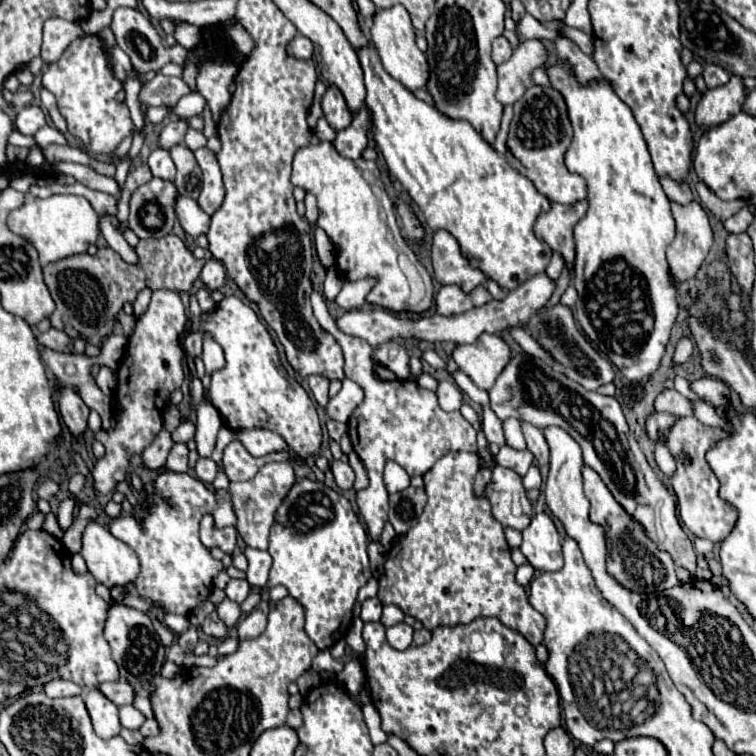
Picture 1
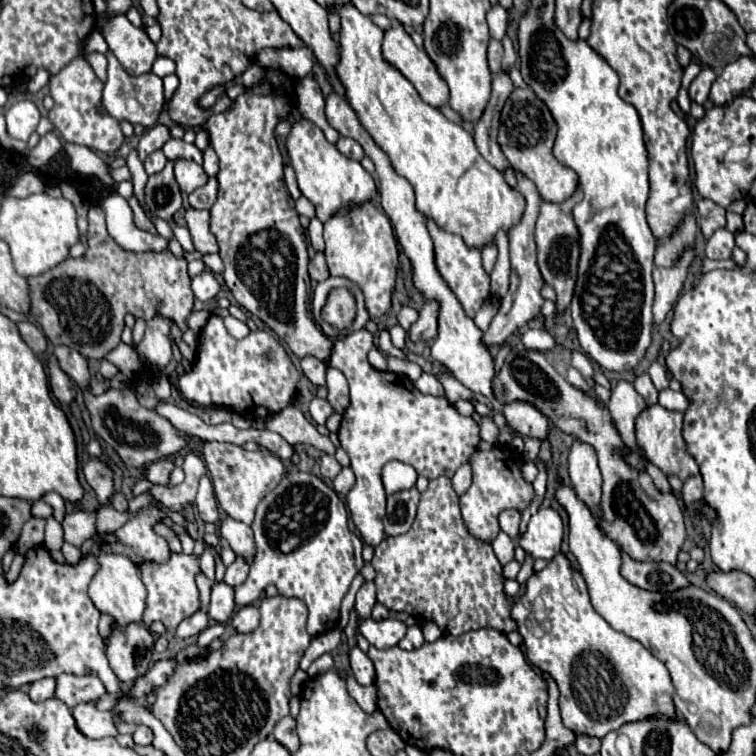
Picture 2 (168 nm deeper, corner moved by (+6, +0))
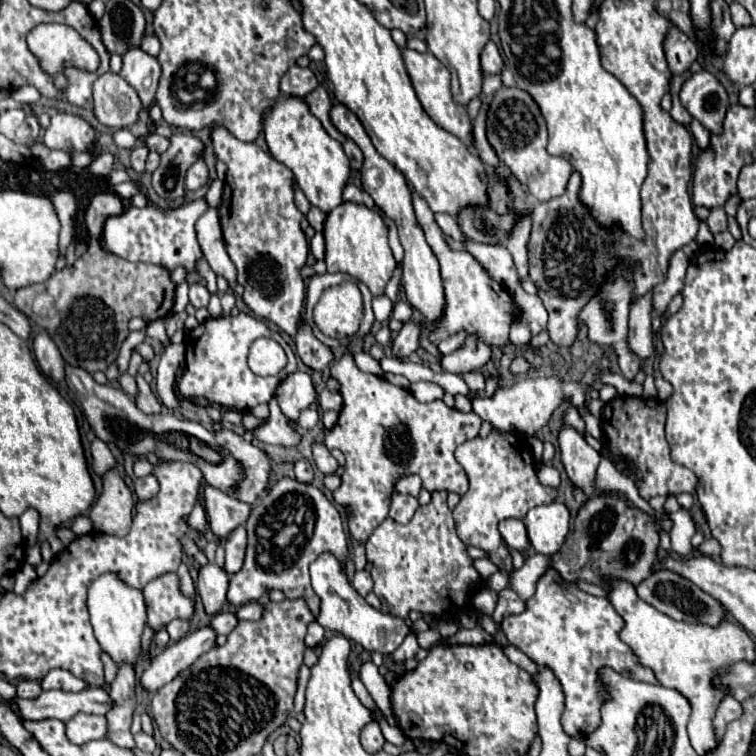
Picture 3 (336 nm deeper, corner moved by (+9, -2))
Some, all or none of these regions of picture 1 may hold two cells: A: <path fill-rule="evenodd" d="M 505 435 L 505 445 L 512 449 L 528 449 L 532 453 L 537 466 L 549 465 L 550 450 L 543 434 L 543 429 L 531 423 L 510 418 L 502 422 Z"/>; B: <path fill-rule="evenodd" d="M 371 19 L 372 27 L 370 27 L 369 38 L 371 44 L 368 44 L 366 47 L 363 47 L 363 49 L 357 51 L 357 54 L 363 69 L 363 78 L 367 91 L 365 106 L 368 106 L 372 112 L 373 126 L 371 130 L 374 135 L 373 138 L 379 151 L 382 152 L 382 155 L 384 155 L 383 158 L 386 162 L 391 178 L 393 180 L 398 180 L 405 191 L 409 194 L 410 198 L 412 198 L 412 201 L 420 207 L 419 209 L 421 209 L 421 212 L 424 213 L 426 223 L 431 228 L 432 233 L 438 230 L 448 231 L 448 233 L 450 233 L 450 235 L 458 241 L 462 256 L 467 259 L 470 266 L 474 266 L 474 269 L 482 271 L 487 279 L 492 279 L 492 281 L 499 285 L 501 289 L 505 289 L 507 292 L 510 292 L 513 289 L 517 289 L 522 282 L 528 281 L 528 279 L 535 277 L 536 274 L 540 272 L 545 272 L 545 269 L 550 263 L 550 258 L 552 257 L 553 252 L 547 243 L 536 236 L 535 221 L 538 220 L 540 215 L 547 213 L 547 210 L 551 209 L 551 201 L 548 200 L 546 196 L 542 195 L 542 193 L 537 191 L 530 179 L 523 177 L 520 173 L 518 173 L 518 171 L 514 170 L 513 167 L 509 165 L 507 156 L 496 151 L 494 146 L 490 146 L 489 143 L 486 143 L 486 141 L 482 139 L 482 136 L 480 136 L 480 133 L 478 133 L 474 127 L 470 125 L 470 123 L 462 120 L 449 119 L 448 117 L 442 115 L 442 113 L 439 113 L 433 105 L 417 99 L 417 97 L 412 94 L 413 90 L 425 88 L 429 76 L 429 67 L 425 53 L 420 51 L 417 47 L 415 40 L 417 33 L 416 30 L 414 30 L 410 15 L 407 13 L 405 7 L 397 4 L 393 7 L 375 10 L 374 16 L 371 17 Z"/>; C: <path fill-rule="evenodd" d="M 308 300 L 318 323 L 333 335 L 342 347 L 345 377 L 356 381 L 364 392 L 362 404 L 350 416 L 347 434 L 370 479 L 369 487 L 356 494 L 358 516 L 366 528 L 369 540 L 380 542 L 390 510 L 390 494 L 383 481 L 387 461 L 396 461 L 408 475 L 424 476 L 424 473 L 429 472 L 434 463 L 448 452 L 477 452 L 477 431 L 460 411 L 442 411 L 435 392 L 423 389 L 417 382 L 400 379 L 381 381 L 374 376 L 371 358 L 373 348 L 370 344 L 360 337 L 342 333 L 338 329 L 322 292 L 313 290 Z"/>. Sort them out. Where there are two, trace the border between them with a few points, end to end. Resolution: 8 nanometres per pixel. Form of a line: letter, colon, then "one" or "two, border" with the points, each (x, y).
A: two, border (521, 422), (520, 426), (526, 445), (525, 448)
B: two, border (372, 43), (383, 68), (411, 91)
C: one

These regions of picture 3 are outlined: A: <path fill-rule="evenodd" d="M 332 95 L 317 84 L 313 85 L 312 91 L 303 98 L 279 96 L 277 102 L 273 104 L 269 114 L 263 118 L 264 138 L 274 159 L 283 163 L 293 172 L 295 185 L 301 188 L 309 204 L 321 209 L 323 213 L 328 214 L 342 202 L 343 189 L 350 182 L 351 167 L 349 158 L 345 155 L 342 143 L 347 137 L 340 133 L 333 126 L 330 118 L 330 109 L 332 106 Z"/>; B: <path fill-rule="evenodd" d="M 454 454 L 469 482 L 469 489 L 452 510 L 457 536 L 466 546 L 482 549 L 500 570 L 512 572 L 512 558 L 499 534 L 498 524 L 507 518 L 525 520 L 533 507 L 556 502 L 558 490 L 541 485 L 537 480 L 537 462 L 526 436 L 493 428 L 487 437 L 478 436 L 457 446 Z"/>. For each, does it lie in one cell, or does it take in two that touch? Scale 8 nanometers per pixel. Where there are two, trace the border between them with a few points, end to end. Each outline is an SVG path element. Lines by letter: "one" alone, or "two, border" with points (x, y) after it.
A: two, border (303, 98), (302, 100), (306, 107), (319, 121), (322, 128), (341, 144)
B: one

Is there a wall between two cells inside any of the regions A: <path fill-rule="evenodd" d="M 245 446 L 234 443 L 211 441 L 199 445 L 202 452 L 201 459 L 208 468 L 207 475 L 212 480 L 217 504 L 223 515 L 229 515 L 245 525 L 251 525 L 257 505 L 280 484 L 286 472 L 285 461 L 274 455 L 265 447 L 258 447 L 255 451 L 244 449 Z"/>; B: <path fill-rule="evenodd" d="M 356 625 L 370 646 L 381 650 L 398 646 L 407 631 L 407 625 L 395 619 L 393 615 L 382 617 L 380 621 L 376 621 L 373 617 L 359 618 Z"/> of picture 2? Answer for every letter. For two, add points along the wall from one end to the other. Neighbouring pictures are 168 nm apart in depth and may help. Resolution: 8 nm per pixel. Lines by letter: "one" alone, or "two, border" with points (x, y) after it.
A: one
B: one

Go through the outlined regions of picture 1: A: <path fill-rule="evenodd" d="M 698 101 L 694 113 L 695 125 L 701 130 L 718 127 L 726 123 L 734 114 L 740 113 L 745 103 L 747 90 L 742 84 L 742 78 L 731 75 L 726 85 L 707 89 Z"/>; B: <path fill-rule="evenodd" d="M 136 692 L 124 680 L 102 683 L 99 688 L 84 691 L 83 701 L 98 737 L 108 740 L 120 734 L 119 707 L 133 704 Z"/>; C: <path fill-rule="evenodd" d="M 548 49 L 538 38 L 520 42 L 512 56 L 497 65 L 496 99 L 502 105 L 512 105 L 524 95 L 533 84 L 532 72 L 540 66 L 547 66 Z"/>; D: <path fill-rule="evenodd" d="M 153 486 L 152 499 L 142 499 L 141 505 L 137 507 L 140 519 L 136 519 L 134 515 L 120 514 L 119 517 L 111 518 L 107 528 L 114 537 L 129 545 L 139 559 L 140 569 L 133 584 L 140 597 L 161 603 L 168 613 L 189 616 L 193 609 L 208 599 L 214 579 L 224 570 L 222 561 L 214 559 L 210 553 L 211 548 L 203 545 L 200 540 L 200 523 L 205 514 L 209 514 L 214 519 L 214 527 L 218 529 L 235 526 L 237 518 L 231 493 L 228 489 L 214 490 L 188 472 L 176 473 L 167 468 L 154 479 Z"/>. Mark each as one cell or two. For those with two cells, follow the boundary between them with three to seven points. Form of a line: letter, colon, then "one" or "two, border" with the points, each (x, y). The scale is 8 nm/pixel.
A: one
B: two, border (99, 688), (108, 698), (118, 708)
C: one
D: one

